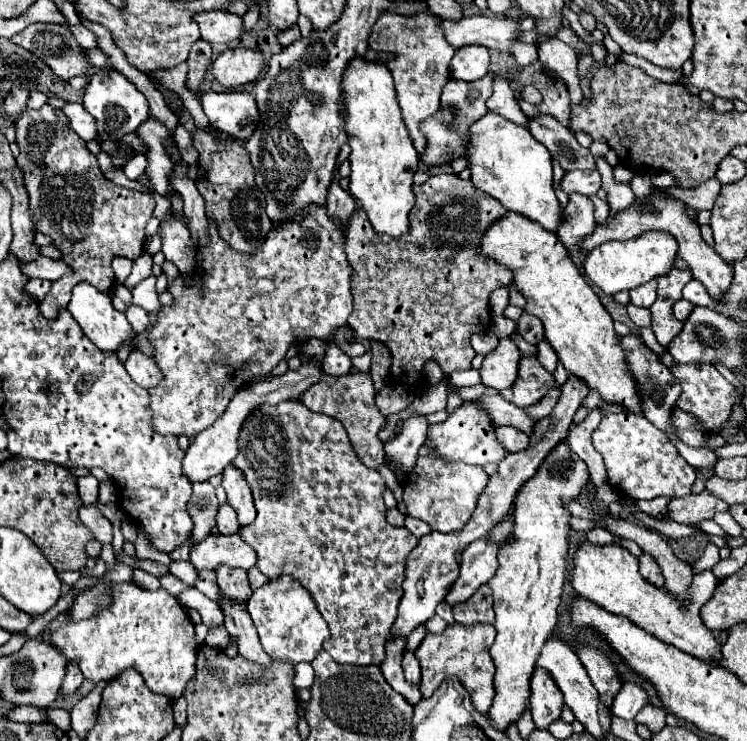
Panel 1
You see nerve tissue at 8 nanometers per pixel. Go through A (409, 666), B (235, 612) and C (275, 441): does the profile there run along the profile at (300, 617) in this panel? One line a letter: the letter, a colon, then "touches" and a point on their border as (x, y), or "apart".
A: apart
B: touches (257, 632)
C: touches (312, 599)

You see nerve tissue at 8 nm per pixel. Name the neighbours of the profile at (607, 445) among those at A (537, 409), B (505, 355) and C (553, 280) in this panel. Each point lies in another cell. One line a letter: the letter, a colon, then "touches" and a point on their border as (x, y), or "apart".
A: apart
B: apart
C: touches (631, 413)

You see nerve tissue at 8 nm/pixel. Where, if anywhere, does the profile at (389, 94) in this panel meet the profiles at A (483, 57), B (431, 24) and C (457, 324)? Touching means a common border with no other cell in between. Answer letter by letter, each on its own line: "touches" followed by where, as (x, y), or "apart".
A: apart
B: touches (402, 114)
C: touches (387, 233)

